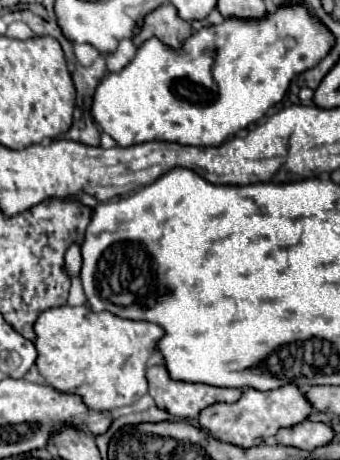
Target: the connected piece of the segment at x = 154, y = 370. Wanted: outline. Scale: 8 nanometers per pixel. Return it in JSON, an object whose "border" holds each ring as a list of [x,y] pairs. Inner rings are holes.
{"border":[[[165,364],[147,368],[149,394],[157,406],[177,418],[199,418],[201,410],[217,402],[237,402],[241,398],[239,388],[217,388],[207,384],[189,384],[171,380]]]}

